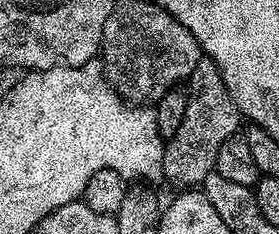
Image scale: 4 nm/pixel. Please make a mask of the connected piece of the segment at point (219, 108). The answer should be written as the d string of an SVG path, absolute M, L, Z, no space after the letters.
M203 57L197 61L184 90L187 97L186 112L180 127L173 130L171 137L174 138L169 138L163 146L162 174L174 181L201 183L213 172L220 147L239 132L242 116L227 93L219 69L210 58Z

